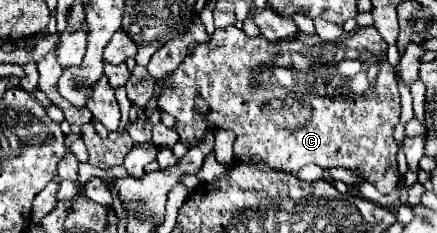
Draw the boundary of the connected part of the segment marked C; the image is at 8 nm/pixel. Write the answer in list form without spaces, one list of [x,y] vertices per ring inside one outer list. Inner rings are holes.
[[[223,27],[223,29],[215,29],[215,33],[211,35],[211,39],[207,43],[201,43],[193,55],[189,55],[185,59],[185,63],[181,63],[181,67],[169,75],[169,79],[165,79],[165,89],[163,89],[163,95],[159,97],[159,107],[173,115],[177,119],[177,133],[181,135],[181,141],[187,145],[187,147],[193,147],[195,141],[203,139],[207,129],[213,127],[213,129],[231,129],[235,135],[237,135],[237,141],[234,142],[234,155],[237,161],[265,161],[271,169],[275,171],[283,171],[283,173],[291,173],[291,175],[297,175],[297,171],[309,163],[313,165],[319,165],[323,169],[329,169],[329,167],[347,167],[347,169],[353,169],[355,173],[359,173],[365,181],[369,181],[371,185],[375,185],[379,189],[379,193],[387,195],[391,191],[395,191],[401,175],[399,175],[399,169],[397,169],[397,161],[395,161],[395,153],[397,153],[397,143],[393,139],[393,129],[395,125],[399,123],[399,115],[401,115],[401,101],[399,101],[399,91],[397,91],[397,79],[395,79],[395,69],[389,65],[387,61],[387,43],[381,39],[379,31],[375,27],[359,27],[359,47],[357,49],[351,49],[349,47],[349,39],[353,37],[355,33],[349,33],[349,35],[343,35],[339,41],[321,41],[317,35],[305,35],[305,33],[299,33],[299,39],[293,41],[293,43],[287,43],[287,41],[279,41],[279,43],[271,43],[263,37],[247,37],[241,29],[237,27]],[[347,53],[353,53],[353,55],[369,55],[369,75],[367,71],[363,71],[363,79],[355,81],[355,79],[343,79],[339,77],[337,73],[337,67],[341,61],[347,59]],[[197,95],[203,95],[203,99],[209,103],[211,111],[207,115],[199,115],[193,107],[193,101]]]

